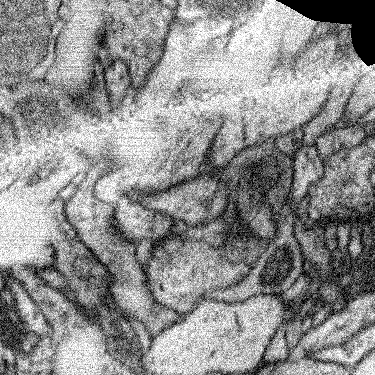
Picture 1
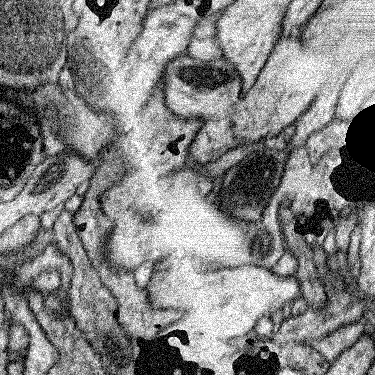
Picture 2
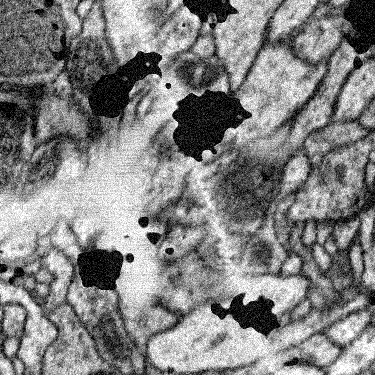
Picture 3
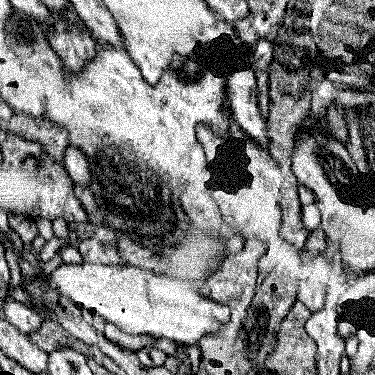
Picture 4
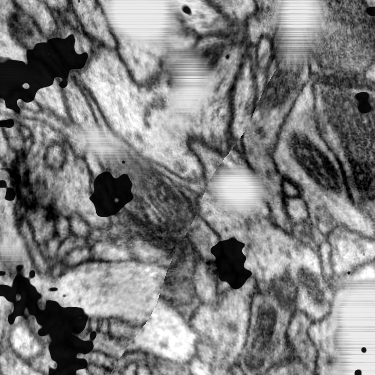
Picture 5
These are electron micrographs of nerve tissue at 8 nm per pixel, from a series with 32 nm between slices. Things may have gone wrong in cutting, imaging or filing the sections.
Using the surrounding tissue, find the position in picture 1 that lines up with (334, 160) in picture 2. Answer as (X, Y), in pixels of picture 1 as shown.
(344, 160)

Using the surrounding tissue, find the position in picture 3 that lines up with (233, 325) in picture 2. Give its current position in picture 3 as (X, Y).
(238, 358)

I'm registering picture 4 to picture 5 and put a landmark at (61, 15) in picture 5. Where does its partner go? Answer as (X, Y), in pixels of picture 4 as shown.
(64, 18)

